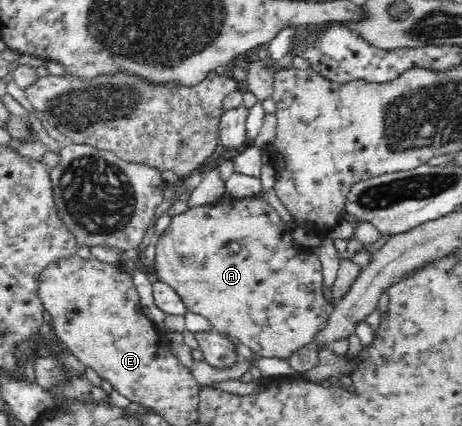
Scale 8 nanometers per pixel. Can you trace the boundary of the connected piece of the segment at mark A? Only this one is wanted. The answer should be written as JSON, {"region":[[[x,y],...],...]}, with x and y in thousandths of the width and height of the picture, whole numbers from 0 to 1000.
{"region":[[[494,453],[481,458],[459,477],[411,484],[407,495],[370,509],[368,531],[342,561],[335,556],[327,575],[333,577],[333,610],[323,622],[323,636],[342,648],[342,657],[366,669],[398,709],[407,730],[431,735],[455,754],[468,779],[498,791],[541,815],[550,831],[571,838],[600,838],[621,843],[639,822],[671,808],[682,798],[697,768],[708,758],[710,728],[703,725],[699,674],[699,624],[693,603],[677,589],[636,570],[632,547],[645,533],[639,519],[619,519],[565,462],[502,465]]]}

